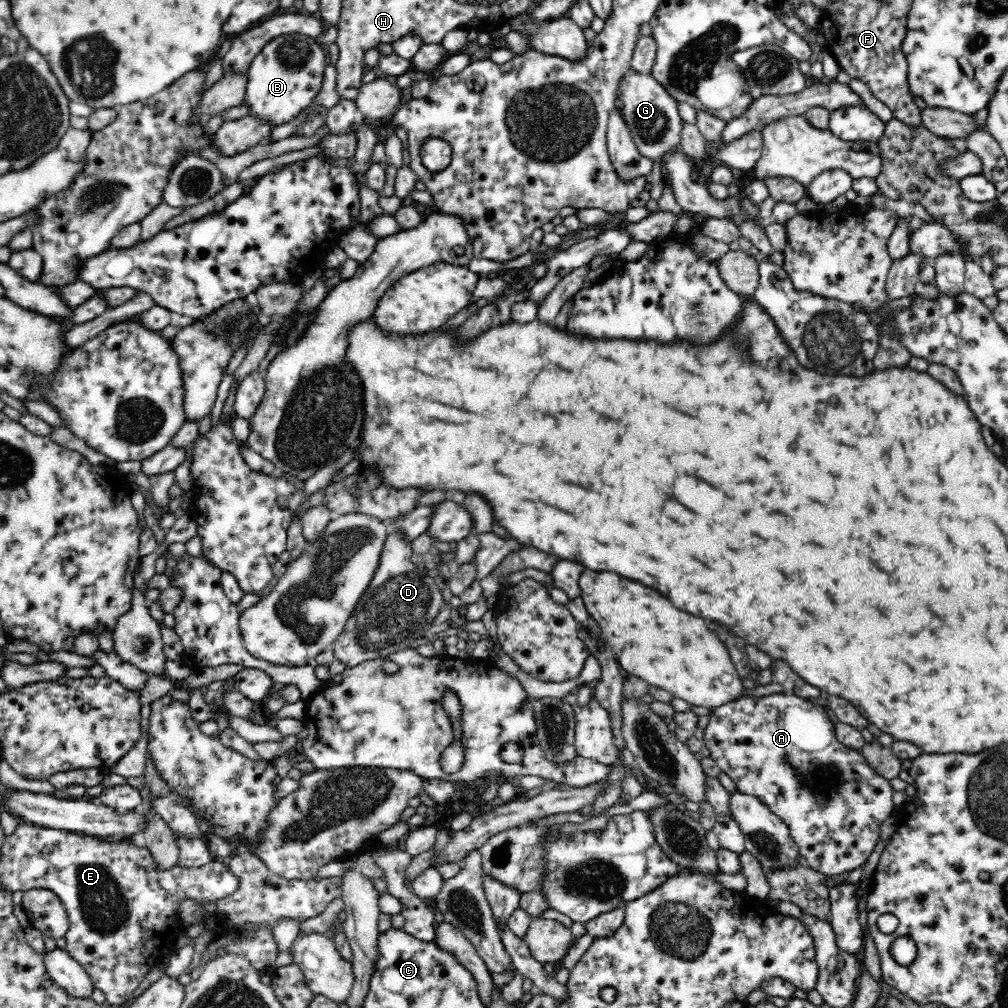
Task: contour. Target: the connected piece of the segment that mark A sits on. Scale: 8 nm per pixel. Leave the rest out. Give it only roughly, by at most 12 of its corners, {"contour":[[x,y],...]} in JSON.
{"contour":[[790,693],[713,710],[704,746],[826,876],[862,866],[894,789]]}

